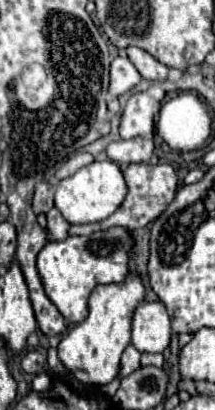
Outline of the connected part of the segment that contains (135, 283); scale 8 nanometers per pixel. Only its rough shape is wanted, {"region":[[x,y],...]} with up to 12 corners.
{"region":[[129,274],[97,286],[89,316],[57,344],[87,386],[119,378],[131,318],[145,294]]}

